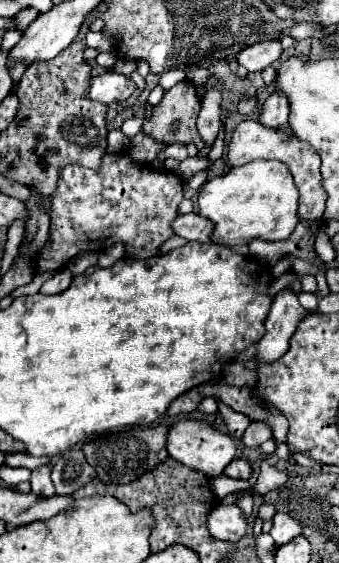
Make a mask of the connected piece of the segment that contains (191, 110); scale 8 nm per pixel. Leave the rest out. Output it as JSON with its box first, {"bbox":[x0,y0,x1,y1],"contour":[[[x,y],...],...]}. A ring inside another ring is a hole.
{"bbox":[143,81,205,147],"contour":[[[179,81],[173,89],[165,91],[161,103],[153,109],[153,117],[145,119],[143,131],[161,143],[195,143],[205,147],[197,131],[197,115],[201,111],[201,99],[191,81]],[[173,125],[179,125],[173,131]]]}

